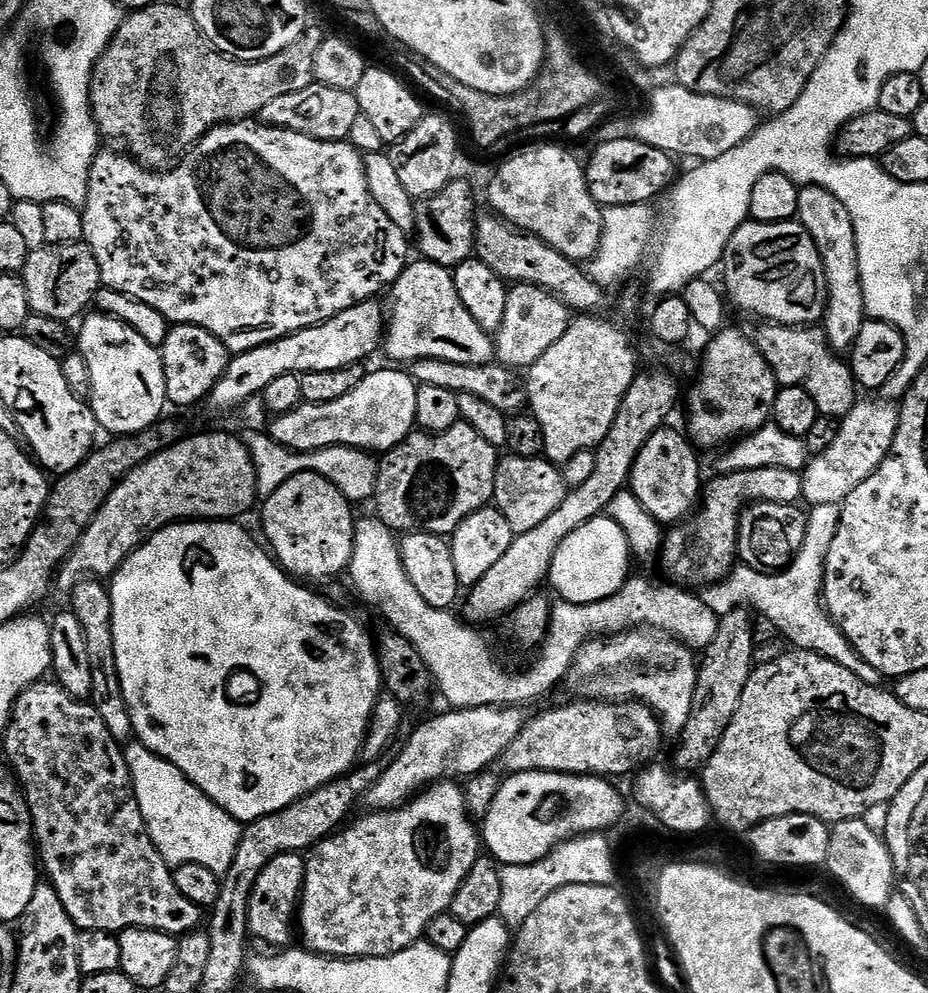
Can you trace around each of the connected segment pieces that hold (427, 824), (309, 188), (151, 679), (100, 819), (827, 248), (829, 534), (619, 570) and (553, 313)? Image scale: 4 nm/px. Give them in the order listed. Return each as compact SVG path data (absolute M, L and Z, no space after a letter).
M437 782L413 796L407 804L399 808L369 811L369 816L358 817L352 825L349 823L312 845L304 862L304 888L300 891L298 905L298 936L299 939L300 936L304 939L302 944L307 951L315 952L317 956L335 956L342 960L358 960L365 956L389 956L417 943L430 926L430 922L451 909L454 894L458 894L458 886L462 886L466 874L470 874L470 866L474 866L474 862L482 855L482 840L478 835L477 825L476 828L472 825L473 817L469 815L464 804L464 788L456 784L459 783Z
M249 118L247 120L237 120L231 124L220 124L217 128L210 129L210 131L205 134L192 149L184 153L179 163L167 170L144 168L142 165L137 164L131 156L125 154L123 151L120 152L107 152L107 150L97 152L94 162L90 166L90 178L88 179L88 189L86 190L86 202L82 209L84 213L83 243L88 245L88 249L92 251L94 258L98 262L101 285L110 290L118 290L122 294L126 294L138 302L146 302L146 306L154 306L154 310L158 310L158 314L162 314L168 319L169 325L197 324L200 328L210 330L210 334L214 334L214 338L218 338L226 347L228 347L229 353L235 354L237 352L245 352L246 350L254 350L258 346L269 344L278 338L286 338L298 330L306 330L310 326L318 326L322 322L334 318L334 314L342 314L342 310L350 310L350 306L358 306L363 300L371 300L379 297L379 292L382 291L383 288L385 291L385 289L393 284L394 281L402 275L405 268L407 268L410 263L410 255L408 256L408 248L410 252L409 237L402 230L398 230L398 226L394 226L394 222L390 222L390 218L386 218L382 206L378 206L378 202L374 202L374 198L370 194L368 183L366 182L364 156L351 142L310 138L306 134L298 134L294 130L274 128L271 124L257 122L255 119Z
M177 522L169 524L167 528L161 528L159 532L153 532L140 547L135 548L129 556L124 559L122 566L116 569L116 573L110 577L110 591L112 593L112 629L114 630L114 654L118 662L118 678L122 682L122 694L126 698L128 713L132 719L132 730L135 739L139 743L146 745L154 754L158 754L162 759L169 760L198 790L202 790L211 798L222 810L230 813L235 820L247 822L257 820L266 814L274 814L286 806L290 806L298 798L302 798L307 792L318 790L326 786L331 780L336 780L339 776L346 776L353 768L357 767L364 751L364 735L368 732L368 723L372 720L372 711L376 701L382 694L382 683L380 677L379 658L377 656L377 645L373 637L368 637L368 632L364 629L364 624L356 616L351 616L344 608L339 608L331 599L319 600L308 588L303 588L303 583L297 582L289 576L275 559L263 547L252 541L252 536L244 528L239 528L236 522Z
M41 682L31 684L27 690L14 702L12 717L8 727L3 729L4 752L8 755L7 763L14 773L20 791L24 794L24 800L32 815L32 835L35 847L38 849L38 860L42 865L42 872L46 875L47 883L54 886L58 898L62 900L62 906L66 906L66 914L75 922L81 932L110 932L119 934L128 928L149 928L164 932L167 936L181 937L186 932L195 932L202 924L202 909L194 906L190 898L186 898L174 886L172 868L164 859L162 854L154 846L154 842L148 833L148 827L144 825L142 810L138 806L138 798L132 789L132 775L128 769L128 763L124 760L124 753L121 745L112 737L110 730L106 730L106 722L94 710L94 706L88 700L75 700L62 686L55 682Z
M806 184L798 194L796 220L808 231L820 255L824 271L823 287L826 289L822 331L828 345L837 354L851 353L866 319L864 295L858 266L858 242L854 238L854 222L850 222L850 212L822 186Z
M827 504L815 506L807 513L802 546L787 568L777 573L763 573L738 564L718 583L707 585L700 595L706 606L721 617L736 608L751 608L761 617L770 620L777 633L795 649L829 657L857 674L867 685L879 687L884 677L851 648L851 644L841 634L840 628L833 623L832 617L823 605L822 591L826 583L825 560L830 552L830 543L834 542L834 535L840 525L840 509L839 504Z
M608 515L596 516L590 522L578 526L558 546L548 571L547 583L557 592L565 604L589 604L602 598L610 598L630 578L628 572L630 551L626 534Z
M517 284L509 291L506 298L506 314L502 314L500 329L494 334L495 359L506 368L527 370L534 361L542 358L542 354L546 354L546 350L550 350L550 346L554 346L554 342L558 342L562 334L566 334L569 323L570 310L559 296L546 292L543 288L535 288L532 284Z

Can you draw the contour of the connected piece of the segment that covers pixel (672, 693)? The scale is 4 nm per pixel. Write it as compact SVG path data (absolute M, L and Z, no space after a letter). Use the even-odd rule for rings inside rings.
M648 630L619 632L616 636L588 640L572 659L572 668L568 671L566 684L581 692L579 695L584 698L617 702L640 701L642 704L647 704L660 720L663 731L669 737L670 735L672 738L679 737L690 718L690 710L694 702L698 660L693 649L685 648L683 644L675 642L668 642L668 645L664 645L660 640L663 639L659 635ZM642 664L650 664L654 668L649 672L644 672Z

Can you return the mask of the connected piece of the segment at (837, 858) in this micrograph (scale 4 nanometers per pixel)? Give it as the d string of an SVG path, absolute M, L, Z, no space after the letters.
M862 818L843 820L831 825L828 833L830 846L826 868L832 871L832 876L857 900L868 908L887 909L888 900L894 893L897 883L896 868L892 865L892 855L883 835L875 833L866 826Z

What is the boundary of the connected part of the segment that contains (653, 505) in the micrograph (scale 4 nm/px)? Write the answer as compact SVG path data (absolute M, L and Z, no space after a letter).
M665 426L650 434L650 438L646 438L646 446L638 450L632 473L628 475L627 487L634 498L642 502L646 514L650 514L661 526L675 526L687 520L702 494L697 449L691 439L683 431L680 432L675 432L672 426Z

